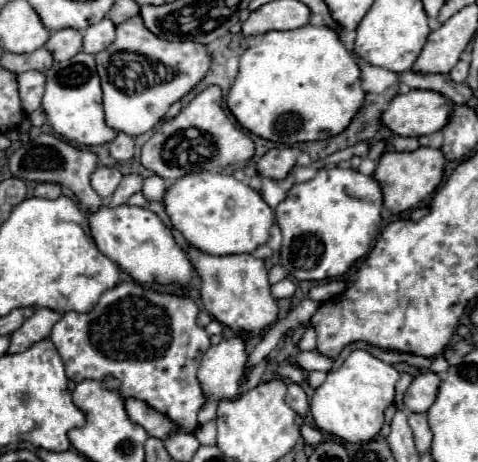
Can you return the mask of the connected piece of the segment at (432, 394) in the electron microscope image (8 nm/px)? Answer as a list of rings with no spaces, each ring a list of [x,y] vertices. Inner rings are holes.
[[[435,372],[419,374],[405,392],[405,406],[411,412],[427,412],[437,398],[441,378]]]

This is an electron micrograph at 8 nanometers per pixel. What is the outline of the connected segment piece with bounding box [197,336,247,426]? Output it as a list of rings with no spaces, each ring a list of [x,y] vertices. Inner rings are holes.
[[[231,336],[223,342],[219,342],[217,346],[211,346],[205,352],[201,366],[199,366],[199,372],[197,372],[197,378],[201,380],[201,386],[205,388],[205,394],[209,396],[209,404],[205,404],[205,408],[201,408],[201,412],[199,412],[199,426],[203,426],[215,418],[217,402],[221,398],[233,398],[241,392],[239,378],[245,370],[245,364],[247,364],[247,342],[243,336]]]

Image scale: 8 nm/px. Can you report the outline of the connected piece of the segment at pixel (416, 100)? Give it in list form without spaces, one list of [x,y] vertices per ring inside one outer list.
[[[409,90],[393,98],[381,120],[399,136],[423,136],[439,132],[453,112],[453,102],[433,90]]]

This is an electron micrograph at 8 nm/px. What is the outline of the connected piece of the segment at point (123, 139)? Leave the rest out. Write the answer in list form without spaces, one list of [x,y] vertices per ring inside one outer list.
[[[119,132],[117,138],[109,146],[109,152],[111,152],[111,156],[115,160],[121,160],[121,162],[131,160],[133,158],[133,152],[135,152],[135,140],[129,134]]]

